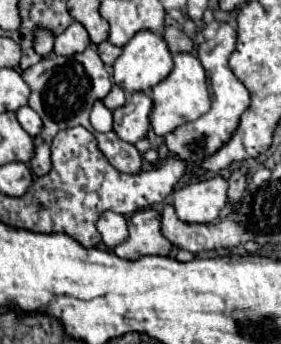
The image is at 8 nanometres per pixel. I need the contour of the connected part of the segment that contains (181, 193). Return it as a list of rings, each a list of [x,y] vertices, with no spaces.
[[[222,175],[184,185],[172,193],[176,213],[188,223],[214,221],[228,201],[228,181]]]

